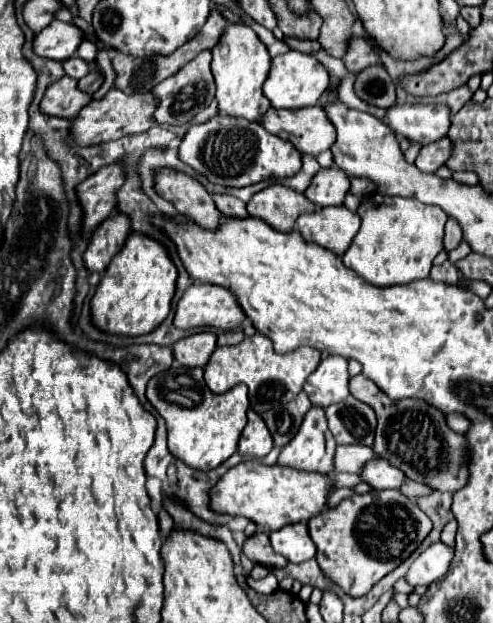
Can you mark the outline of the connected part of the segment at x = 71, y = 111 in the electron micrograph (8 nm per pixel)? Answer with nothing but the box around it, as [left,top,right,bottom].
[40,76,92,120]

